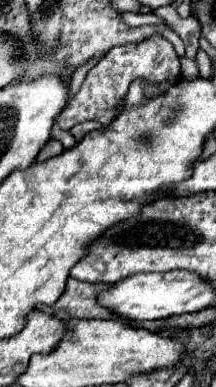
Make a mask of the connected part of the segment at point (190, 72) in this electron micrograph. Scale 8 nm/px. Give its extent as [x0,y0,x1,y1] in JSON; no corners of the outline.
[180,56,198,78]

